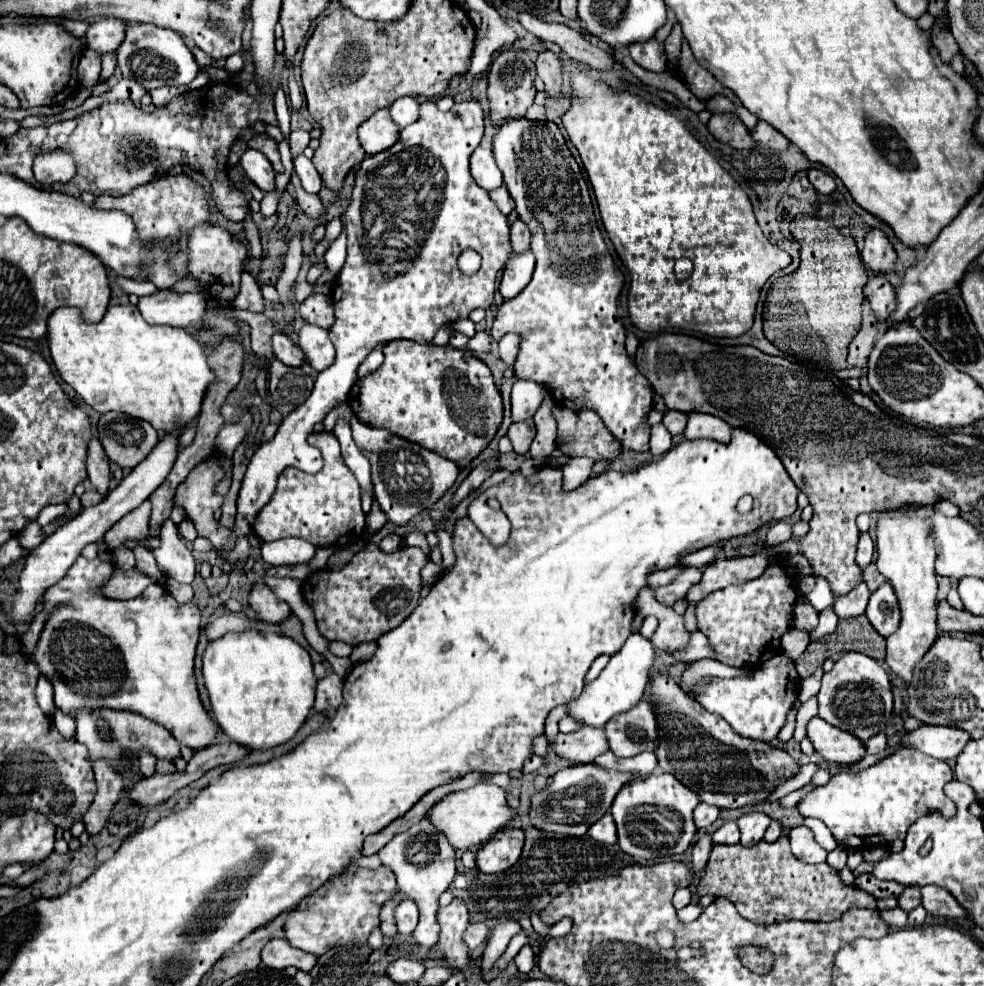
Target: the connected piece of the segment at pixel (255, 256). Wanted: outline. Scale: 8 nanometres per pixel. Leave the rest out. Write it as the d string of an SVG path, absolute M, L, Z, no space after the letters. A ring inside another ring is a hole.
M246 217L244 221L244 231L246 231L246 239L248 239L248 247L250 247L250 255L252 255L252 267L256 267L254 271L258 271L258 261L262 255L262 245L260 245L260 237L258 237L258 229L252 223L250 217Z

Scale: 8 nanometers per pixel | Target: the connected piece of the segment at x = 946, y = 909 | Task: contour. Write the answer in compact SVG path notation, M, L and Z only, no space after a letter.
M922 887L922 899L924 899L924 909L930 915L936 917L964 917L964 909L956 903L956 899L940 889L940 887Z

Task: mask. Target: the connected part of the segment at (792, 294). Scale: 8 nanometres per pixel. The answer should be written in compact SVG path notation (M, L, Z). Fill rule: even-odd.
M798 215L790 225L792 237L800 243L800 267L796 273L778 277L768 291L766 309L764 309L764 335L766 339L782 349L790 357L814 361L816 357L830 359L836 369L846 367L846 351L852 337L858 333L862 323L862 301L864 301L864 285L868 281L868 271L860 261L860 253L856 241L852 237L842 237L840 231L824 221L810 215Z

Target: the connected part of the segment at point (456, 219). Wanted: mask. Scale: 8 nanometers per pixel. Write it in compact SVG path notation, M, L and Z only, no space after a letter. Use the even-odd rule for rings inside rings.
M424 101L424 103L420 105L420 119L418 119L416 123L404 127L402 133L400 133L400 139L398 139L390 149L386 149L386 151L382 151L382 153L378 153L378 155L370 155L370 157L366 157L366 159L362 161L362 165L360 165L360 169L358 169L358 173L356 173L356 185L354 185L352 201L350 201L348 211L346 211L348 257L346 257L346 263L344 263L344 267L340 269L340 273L338 273L338 277L336 277L336 283L334 283L334 289L332 289L332 303L334 303L334 311L336 311L336 323L334 323L334 327L330 329L330 339L332 339L332 343L336 345L336 361L334 361L334 365L328 367L326 371L318 373L310 397L308 397L300 407L296 407L296 409L282 421L282 425L280 425L278 433L276 433L276 437L270 439L270 441L264 441L264 443L254 451L254 455L252 455L252 459L250 459L250 463L248 463L248 471L246 471L246 475L244 475L244 483L242 483L240 495L238 495L238 511L236 511L236 521L234 521L236 527L232 529L230 541L224 543L222 549L218 549L218 555L220 555L222 559L226 559L224 555L226 555L230 549L234 549L238 537L246 537L246 535L252 533L252 523L254 523L256 515L258 515L260 509L272 499L274 489L276 489L276 481L278 481L280 473L282 473L286 467L296 467L296 469L302 469L302 471L306 471L306 473L316 473L316 471L322 469L322 455L320 455L320 451L318 451L316 447L310 447L306 439L308 439L308 435L312 433L312 429L314 429L316 423L320 423L338 403L346 401L350 387L352 387L352 385L356 383L356 379L358 379L358 377L356 377L358 365L366 359L366 355L368 355L374 347L384 345L384 343L394 341L394 339L410 339L410 341L416 341L416 343L430 343L432 337L434 337L434 333L442 327L442 323L446 325L446 323L454 323L454 321L458 321L458 319L466 319L466 317L470 315L470 311L474 311L474 309L478 309L478 307L488 309L488 307L492 305L496 275L498 275L500 269L504 269L508 257L512 257L512 247L510 247L510 225L508 225L508 217L502 215L502 213L498 211L496 203L488 197L488 191L484 191L484 189L480 189L480 187L476 185L476 181L472 179L470 169L468 169L468 159L470 159L470 155L472 155L472 151L480 145L482 135L484 135L484 111L482 111L482 107L480 107L478 101L462 101L462 103L456 103L456 105L454 105L450 111L446 111L446 113L442 113L442 111L436 107L436 103ZM464 249L474 249L476 253L482 255L482 267L480 267L474 275L470 275L470 277L464 275L464 273L458 269L458 257L460 257L460 253L462 253Z

